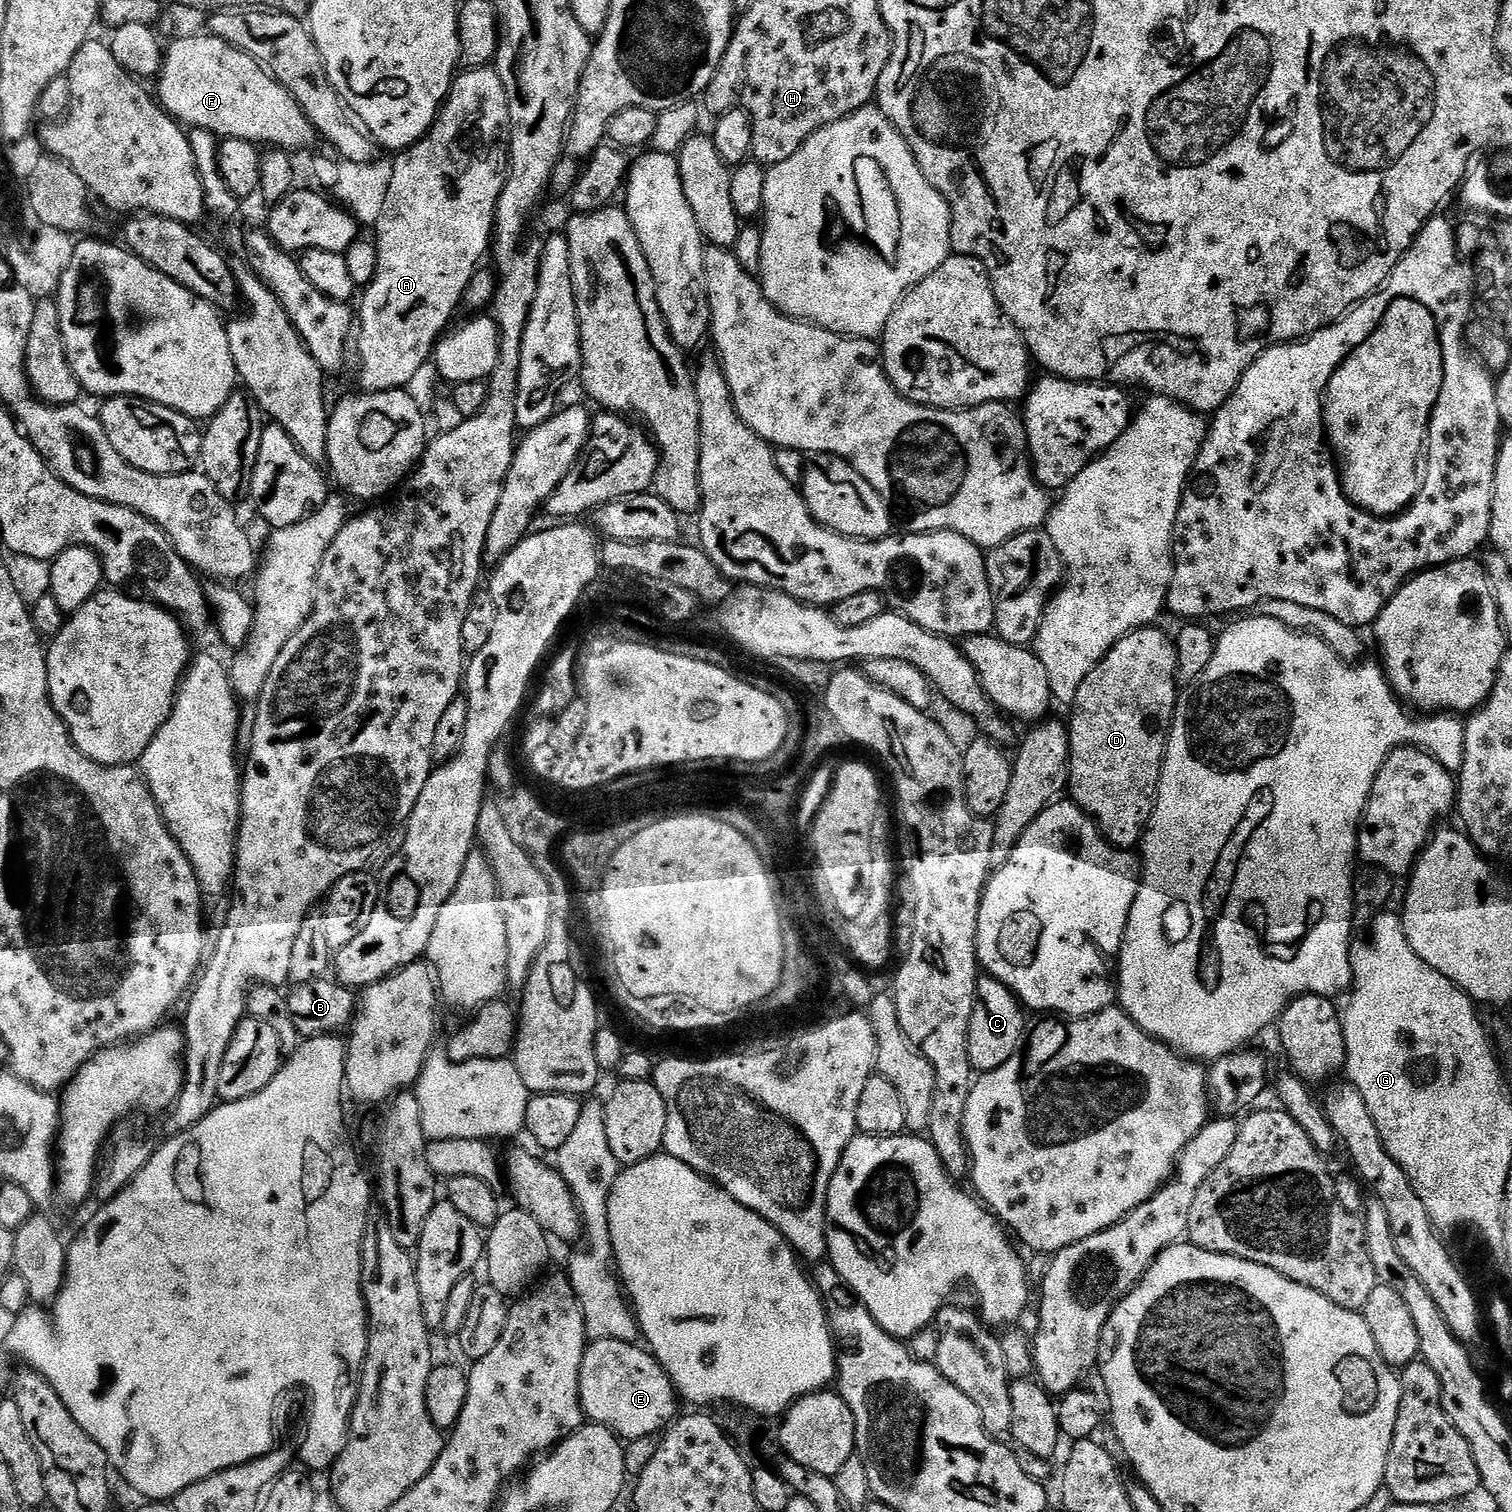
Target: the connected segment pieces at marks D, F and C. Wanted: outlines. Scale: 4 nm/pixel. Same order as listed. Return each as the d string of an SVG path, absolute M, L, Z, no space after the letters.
M1160 626L1137 628L1126 634L1086 674L1078 694L1070 705L1072 721L1067 721L1069 736L1068 787L1072 803L1077 804L1096 823L1100 835L1114 848L1132 850L1144 838L1152 807L1156 804L1156 791L1160 785L1160 772L1164 769L1164 754L1168 751L1168 733L1176 713L1178 685L1176 667L1178 654L1176 641Z
M211 34L173 39L164 52L164 63L160 66L158 103L165 112L176 117L181 125L189 129L205 128L218 138L248 140L257 146L283 148L296 154L299 148L308 148L318 140L316 129L298 106L298 102L270 75L253 56L230 42Z
M984 974L976 981L976 1001L968 1027L968 1060L977 1073L993 1072L1020 1049L1026 1036L1025 1009L998 978Z

